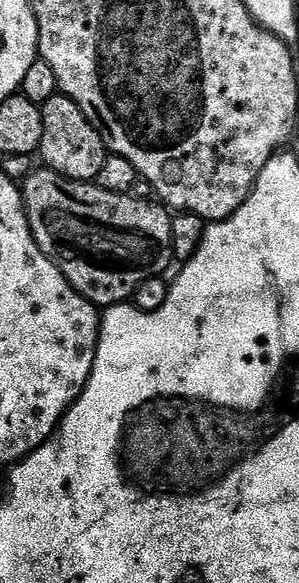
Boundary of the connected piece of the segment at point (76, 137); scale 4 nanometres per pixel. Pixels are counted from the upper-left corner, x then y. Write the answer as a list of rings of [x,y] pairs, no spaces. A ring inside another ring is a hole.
[[[59,95],[48,99],[48,103],[41,107],[44,129],[40,157],[46,160],[43,162],[69,181],[93,182],[100,175],[100,167],[104,167],[108,156],[104,139],[100,139],[96,129],[88,123],[84,111],[80,111],[72,99]]]

